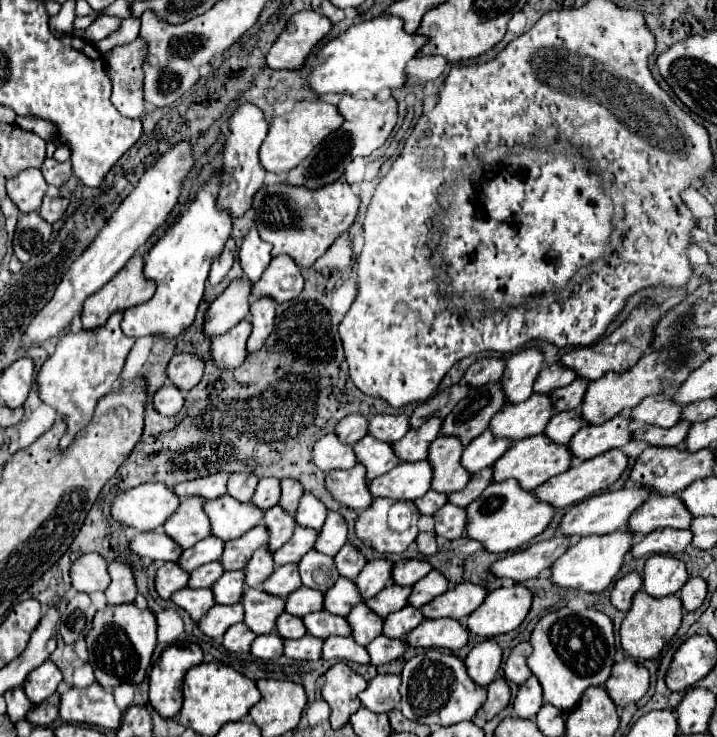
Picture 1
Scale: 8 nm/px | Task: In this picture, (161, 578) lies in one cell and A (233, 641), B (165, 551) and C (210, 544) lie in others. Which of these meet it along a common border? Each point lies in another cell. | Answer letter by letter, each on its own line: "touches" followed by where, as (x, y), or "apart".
A: apart
B: touches (167, 561)
C: touches (180, 567)

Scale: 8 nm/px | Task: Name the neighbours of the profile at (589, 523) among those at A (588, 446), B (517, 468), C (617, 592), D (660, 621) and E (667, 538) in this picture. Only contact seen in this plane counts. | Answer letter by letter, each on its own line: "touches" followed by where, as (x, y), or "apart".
A: apart
B: apart
C: apart
D: apart
E: apart

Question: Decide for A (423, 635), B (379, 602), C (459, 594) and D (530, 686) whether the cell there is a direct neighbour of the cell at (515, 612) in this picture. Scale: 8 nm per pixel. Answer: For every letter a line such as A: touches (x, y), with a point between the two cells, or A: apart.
A: touches (466, 629)
B: apart
C: touches (475, 608)
D: apart

